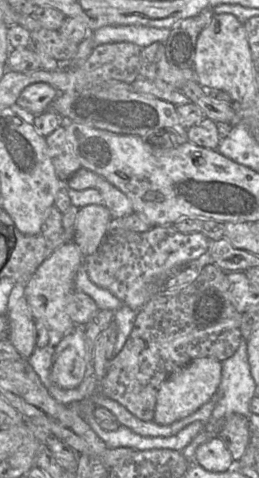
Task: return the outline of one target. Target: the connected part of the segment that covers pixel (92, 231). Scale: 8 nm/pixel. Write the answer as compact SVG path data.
M92 204L79 208L75 219L73 241L83 257L96 252L111 219L112 216L104 205Z

